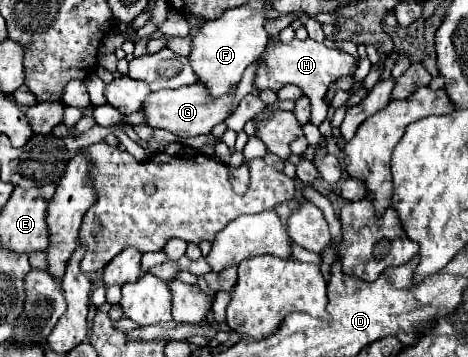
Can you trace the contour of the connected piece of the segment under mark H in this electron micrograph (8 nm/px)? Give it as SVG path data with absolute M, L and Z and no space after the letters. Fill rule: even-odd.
M295 38L289 44L283 44L283 42L277 42L273 46L269 44L267 50L263 52L263 60L265 62L259 66L257 76L255 76L257 90L269 88L269 90L277 92L287 84L297 86L311 100L311 122L315 126L319 126L323 122L323 118L325 118L327 108L325 108L323 96L325 96L329 84L337 82L337 80L341 80L345 76L351 76L355 72L355 68L357 68L357 62L355 62L355 58L351 54L347 54L343 50L327 48L325 44L319 44L319 42L311 40L311 38L307 38L303 42Z

